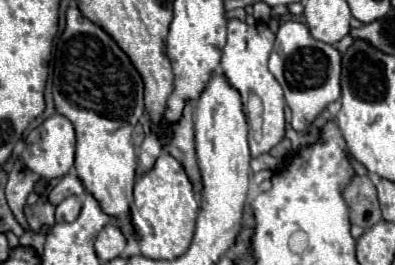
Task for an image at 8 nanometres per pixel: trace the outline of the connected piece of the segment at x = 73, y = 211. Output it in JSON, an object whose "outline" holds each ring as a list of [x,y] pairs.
{"outline":[[[83,196],[65,198],[55,210],[55,220],[57,222],[73,222],[79,216],[81,206],[83,206]]]}

